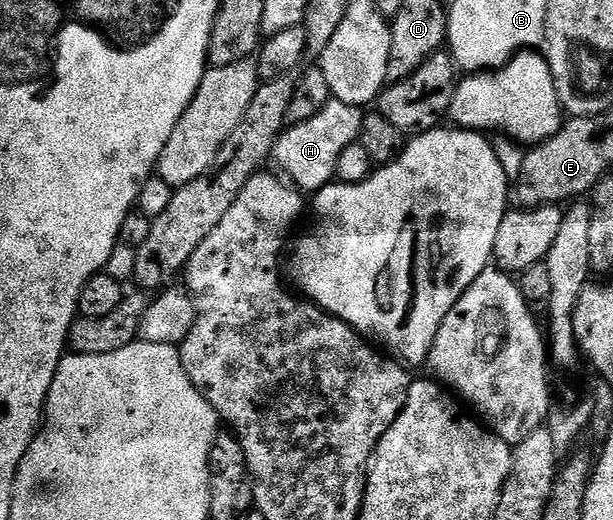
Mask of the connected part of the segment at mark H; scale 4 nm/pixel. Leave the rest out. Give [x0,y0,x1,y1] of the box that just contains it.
[272,98,363,193]

